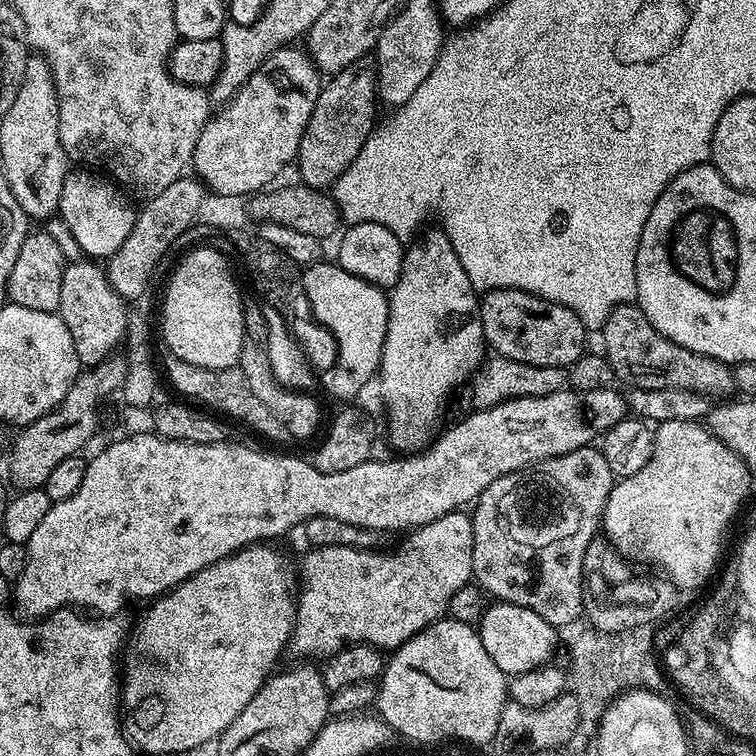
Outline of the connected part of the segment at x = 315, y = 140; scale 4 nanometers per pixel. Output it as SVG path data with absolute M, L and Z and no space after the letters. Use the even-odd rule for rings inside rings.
M369 57L356 60L342 71L333 73L329 80L321 87L315 100L296 159L301 183L319 190L335 185L337 178L349 168L361 153L377 119L376 69Z

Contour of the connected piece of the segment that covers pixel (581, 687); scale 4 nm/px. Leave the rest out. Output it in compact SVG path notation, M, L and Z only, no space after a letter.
M651 625L615 633L585 629L573 638L570 646L568 686L576 700L576 718L579 718L581 728L592 734L597 731L599 720L607 706L620 694L635 689L660 694L665 691L668 682L658 652L654 650L654 630Z

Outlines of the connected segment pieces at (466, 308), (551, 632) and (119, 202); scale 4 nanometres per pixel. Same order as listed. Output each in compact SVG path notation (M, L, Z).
M443 230L435 231L425 231L407 245L402 274L388 296L388 325L386 342L382 346L378 384L380 380L380 396L388 411L388 440L400 454L423 449L433 439L432 427L439 422L440 411L452 388L460 388L463 384L465 387L486 356L477 289L472 287L470 278L466 278L466 270L462 270L462 262L458 262L458 254L454 254L454 246L446 233Z
M503 602L489 603L478 621L478 631L482 646L486 646L486 654L494 658L494 666L498 666L498 670L509 677L547 665L551 661L548 659L556 652L557 629L546 622L546 618L538 618L534 610L526 610L522 606Z
M92 170L80 171L84 172L69 171L67 178L62 182L58 216L70 228L85 257L107 258L118 251L122 242L126 242L126 238L130 238L137 209L132 208L131 202L127 200L129 197L111 179Z

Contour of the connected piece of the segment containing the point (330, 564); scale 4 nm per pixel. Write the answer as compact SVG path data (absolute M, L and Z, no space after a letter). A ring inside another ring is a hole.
M464 510L447 512L434 522L411 529L401 540L404 541L393 550L392 556L372 552L371 547L350 545L326 545L308 550L304 561L298 564L296 618L292 621L290 639L290 648L300 655L298 657L327 658L347 644L359 643L372 644L381 650L395 650L447 613L454 592L473 579L474 526L471 515Z

